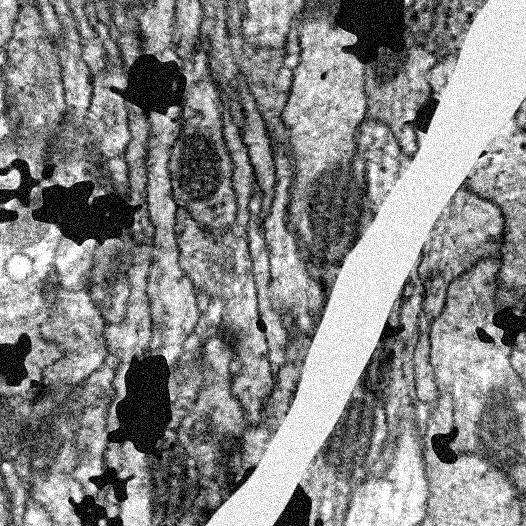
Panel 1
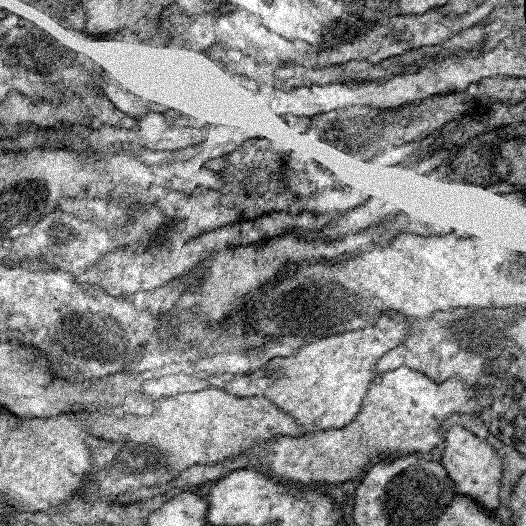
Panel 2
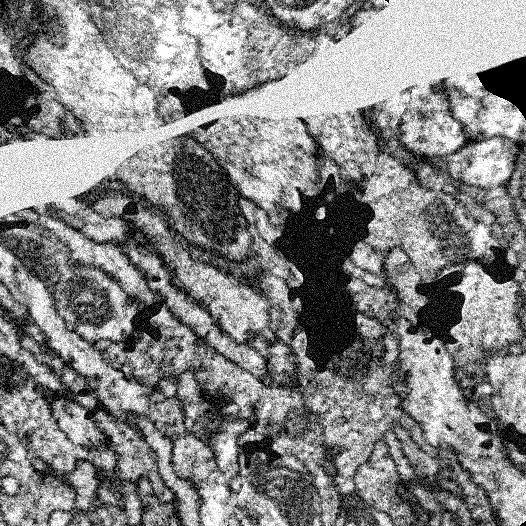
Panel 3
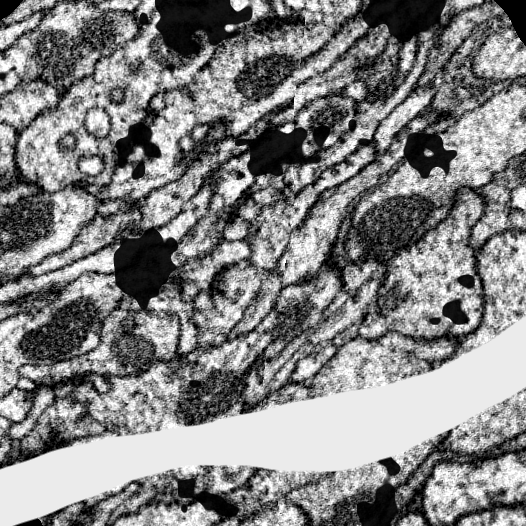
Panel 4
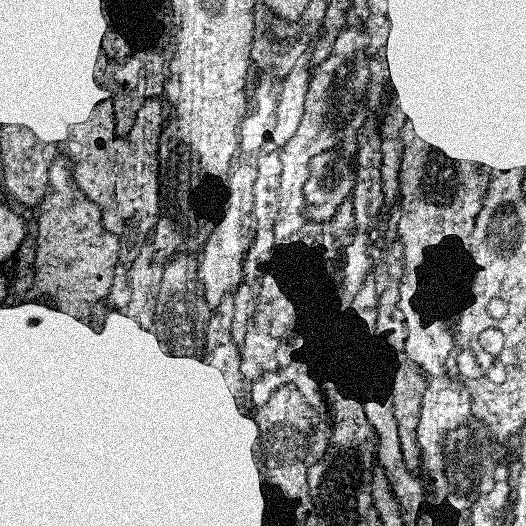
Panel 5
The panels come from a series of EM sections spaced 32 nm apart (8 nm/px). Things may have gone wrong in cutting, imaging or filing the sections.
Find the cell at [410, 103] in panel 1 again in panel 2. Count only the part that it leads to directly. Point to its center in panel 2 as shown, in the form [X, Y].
[459, 342]

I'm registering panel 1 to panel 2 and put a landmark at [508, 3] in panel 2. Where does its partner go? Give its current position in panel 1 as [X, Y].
[97, 6]

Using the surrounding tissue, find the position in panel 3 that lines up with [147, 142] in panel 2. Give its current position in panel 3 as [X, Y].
[151, 462]

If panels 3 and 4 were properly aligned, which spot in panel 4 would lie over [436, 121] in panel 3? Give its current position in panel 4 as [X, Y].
[456, 500]

